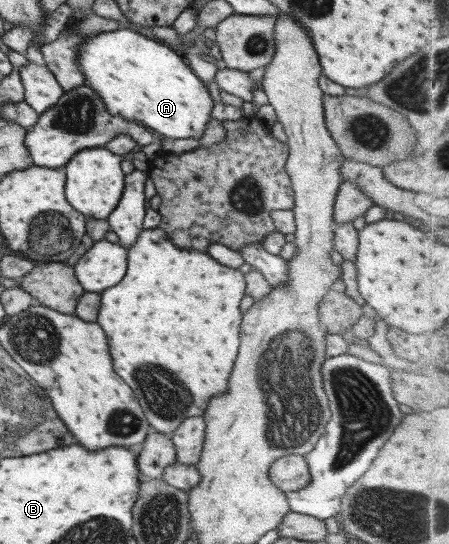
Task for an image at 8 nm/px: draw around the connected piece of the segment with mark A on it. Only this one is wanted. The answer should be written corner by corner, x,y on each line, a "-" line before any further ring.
124,28
109,33
101,32
95,37
87,37
78,45
76,66
83,76
84,84
101,98
107,113
134,125
145,126
156,137
196,139
201,137
205,123
210,120
209,112
214,102
207,89
182,59
182,53
174,52
157,40

